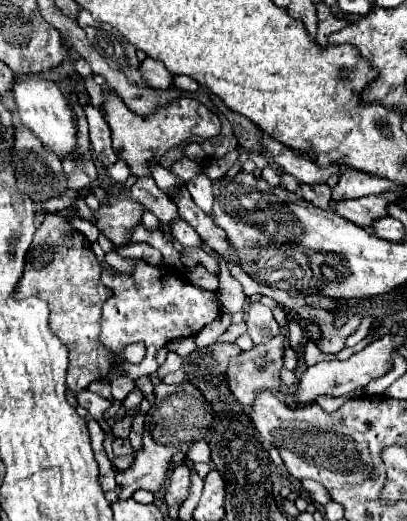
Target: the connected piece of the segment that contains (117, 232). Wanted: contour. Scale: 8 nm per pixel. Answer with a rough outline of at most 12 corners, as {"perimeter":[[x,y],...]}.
{"perimeter":[[113,197],[99,207],[99,231],[115,245],[131,241],[145,207]]}

